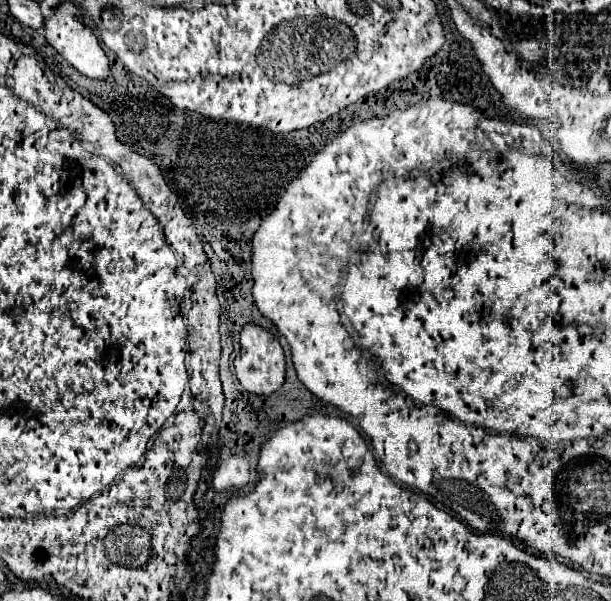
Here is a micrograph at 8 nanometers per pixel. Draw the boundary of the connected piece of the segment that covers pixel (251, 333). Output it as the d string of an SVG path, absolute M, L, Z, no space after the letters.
M247 322L241 330L241 354L235 358L233 362L235 366L235 374L239 378L239 382L243 384L245 390L253 392L253 394L273 394L275 390L281 388L283 380L285 380L285 356L283 356L283 348L279 344L279 340L275 340L275 336L265 330L263 326L255 324L255 322Z

